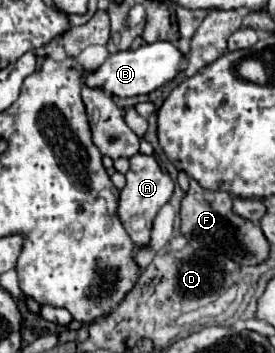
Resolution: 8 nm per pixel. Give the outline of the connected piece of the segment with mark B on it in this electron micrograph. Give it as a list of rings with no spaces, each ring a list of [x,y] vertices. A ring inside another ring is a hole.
[[[153,42],[153,44],[143,44],[137,50],[125,50],[125,52],[115,52],[111,54],[97,70],[87,72],[83,76],[83,84],[89,88],[101,88],[111,96],[119,98],[131,98],[131,96],[141,96],[149,94],[169,80],[173,80],[183,64],[183,56],[171,42]]]

